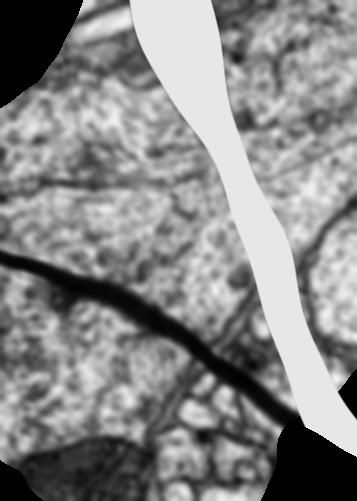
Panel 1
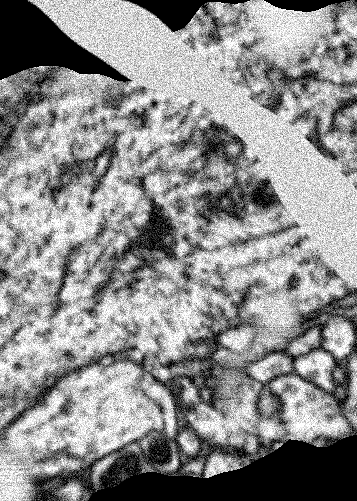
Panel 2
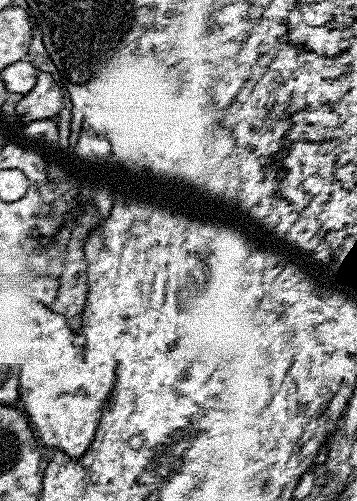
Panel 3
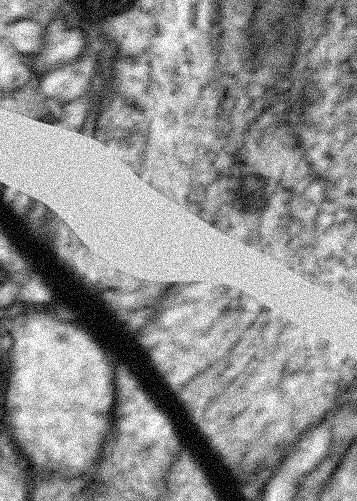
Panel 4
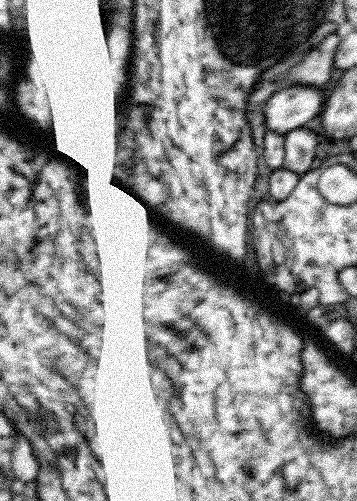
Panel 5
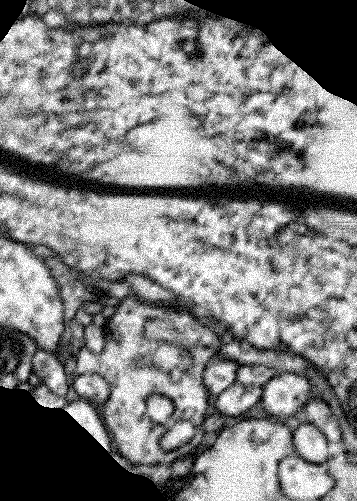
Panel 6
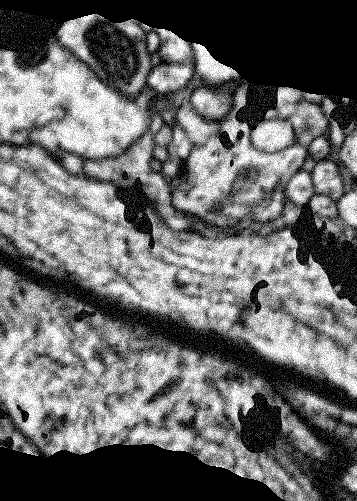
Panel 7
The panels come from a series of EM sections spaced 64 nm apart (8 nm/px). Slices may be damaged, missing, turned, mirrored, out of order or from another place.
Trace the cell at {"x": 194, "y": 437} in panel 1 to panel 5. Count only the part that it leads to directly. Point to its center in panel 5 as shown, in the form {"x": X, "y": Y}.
{"x": 314, "y": 66}

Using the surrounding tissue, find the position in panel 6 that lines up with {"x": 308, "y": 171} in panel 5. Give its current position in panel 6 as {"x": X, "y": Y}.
{"x": 205, "y": 409}

